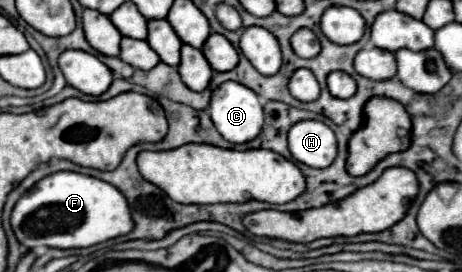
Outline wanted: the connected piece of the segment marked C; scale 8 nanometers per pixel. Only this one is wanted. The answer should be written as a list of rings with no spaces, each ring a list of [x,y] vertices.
[[[226,81],[212,91],[210,117],[230,143],[252,141],[264,123],[260,97],[236,81]]]

